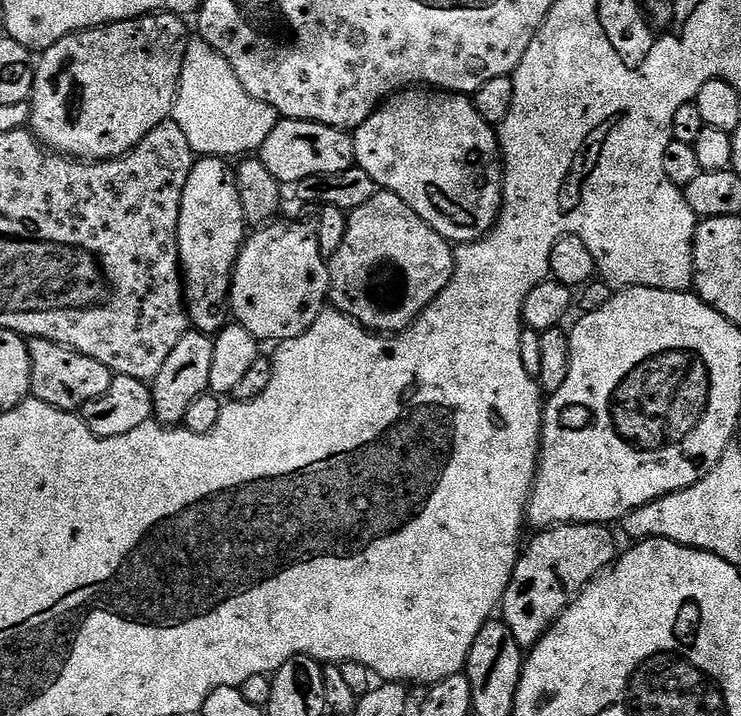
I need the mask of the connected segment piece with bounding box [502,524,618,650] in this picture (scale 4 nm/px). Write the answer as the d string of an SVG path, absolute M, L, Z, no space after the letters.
M557 524L537 531L536 537L529 544L527 541L523 545L520 559L516 561L502 601L503 622L510 630L510 634L514 634L521 648L528 650L538 643L548 633L552 623L580 595L581 590L615 561L618 547L616 548L616 540L608 531L603 524Z

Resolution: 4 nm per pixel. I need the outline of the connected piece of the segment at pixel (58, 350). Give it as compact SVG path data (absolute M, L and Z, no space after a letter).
M35 338L28 340L28 349L32 363L31 395L35 399L58 410L79 413L86 406L86 402L94 402L94 398L102 398L102 394L110 390L114 374L94 358L75 352L64 344Z

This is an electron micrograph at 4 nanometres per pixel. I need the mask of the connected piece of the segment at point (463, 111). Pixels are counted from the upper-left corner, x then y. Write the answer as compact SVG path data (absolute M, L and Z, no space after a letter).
M416 86L409 87L407 90L401 90L387 97L384 103L370 114L370 118L366 118L366 122L362 122L356 127L352 141L356 151L355 167L366 170L366 174L370 174L370 178L374 178L377 189L393 192L398 198L402 198L402 202L406 202L406 206L410 206L414 210L414 214L418 214L418 218L422 218L422 222L429 224L443 240L447 240L456 246L472 244L475 240L481 240L483 236L487 236L495 228L496 218L500 214L500 205L502 203L500 141L497 129L493 125L487 124L480 117L478 110L472 105L471 99L467 95L445 94L440 90L421 90Z

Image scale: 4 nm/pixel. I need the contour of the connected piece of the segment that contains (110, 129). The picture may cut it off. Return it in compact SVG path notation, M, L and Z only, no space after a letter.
M171 14L140 16L137 20L73 32L43 49L30 97L30 128L36 139L45 148L81 162L114 160L137 148L150 130L172 115L176 88L180 85L180 67L184 64L184 45L190 36L184 23L181 17Z

